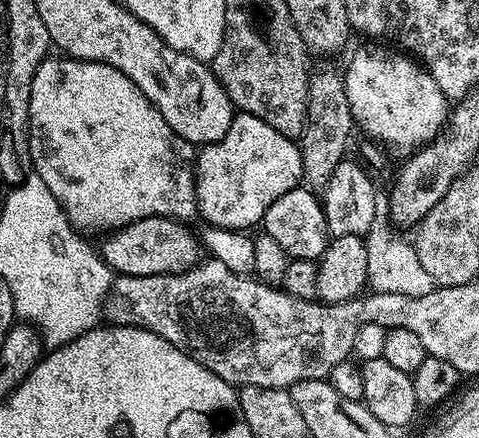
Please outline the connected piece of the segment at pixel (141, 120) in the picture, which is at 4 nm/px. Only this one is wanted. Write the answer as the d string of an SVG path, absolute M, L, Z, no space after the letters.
M46 58L42 61L34 74L34 82L30 86L27 155L32 156L32 164L36 167L33 168L35 175L40 176L42 182L46 182L50 194L54 194L60 208L68 215L72 227L81 233L89 234L88 232L101 231L100 233L103 233L105 230L124 228L147 216L170 216L181 222L191 221L191 216L197 215L193 145L186 143L181 136L176 135L174 130L170 130L166 118L162 118L162 114L158 114L158 110L152 105L150 98L146 98L146 94L142 94L142 90L138 90L138 86L134 86L134 82L130 82L130 78L126 78L126 74L122 74L122 70L114 70L114 66L106 66L89 60L52 59Z

